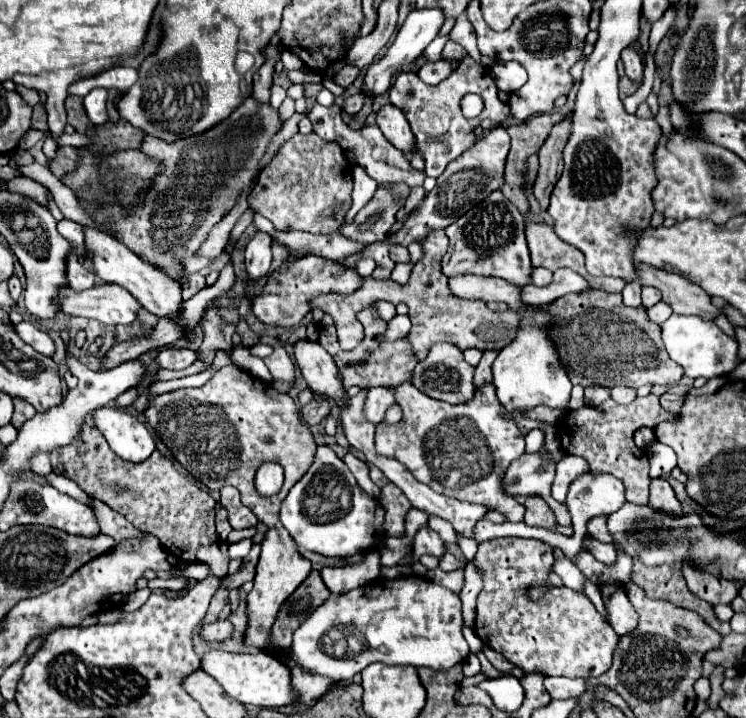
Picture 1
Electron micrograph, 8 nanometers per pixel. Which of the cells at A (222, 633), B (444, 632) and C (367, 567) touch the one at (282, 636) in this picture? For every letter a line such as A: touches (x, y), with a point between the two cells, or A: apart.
A: apart
B: touches (306, 618)
C: touches (324, 583)

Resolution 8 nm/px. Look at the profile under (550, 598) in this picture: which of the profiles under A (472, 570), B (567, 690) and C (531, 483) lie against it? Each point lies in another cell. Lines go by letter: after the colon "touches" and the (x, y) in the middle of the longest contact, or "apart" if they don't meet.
A: touches (480, 591)
B: touches (567, 676)
C: apart

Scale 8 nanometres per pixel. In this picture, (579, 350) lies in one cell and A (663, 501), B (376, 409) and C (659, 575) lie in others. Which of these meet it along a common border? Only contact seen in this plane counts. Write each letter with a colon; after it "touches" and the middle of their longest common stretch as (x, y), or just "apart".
A: apart
B: apart
C: apart

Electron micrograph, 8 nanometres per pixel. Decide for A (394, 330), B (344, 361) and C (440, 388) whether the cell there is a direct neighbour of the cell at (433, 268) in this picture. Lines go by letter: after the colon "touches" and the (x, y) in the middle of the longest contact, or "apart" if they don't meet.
A: touches (410, 324)
B: touches (358, 320)
C: touches (441, 342)

